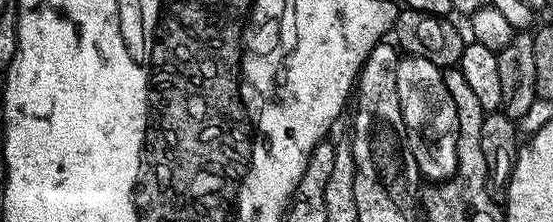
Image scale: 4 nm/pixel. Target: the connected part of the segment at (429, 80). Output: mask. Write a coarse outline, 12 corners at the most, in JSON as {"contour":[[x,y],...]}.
{"contour":[[401,55],[398,102],[425,181],[458,166],[458,110],[441,68]]}

